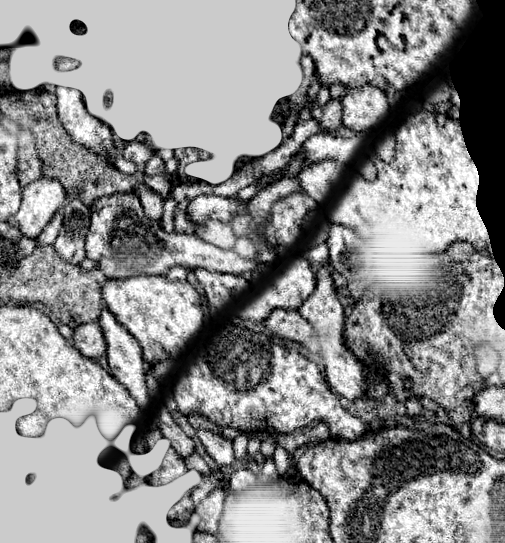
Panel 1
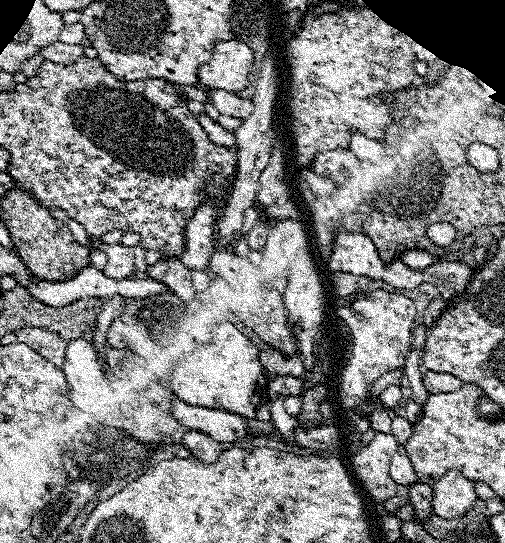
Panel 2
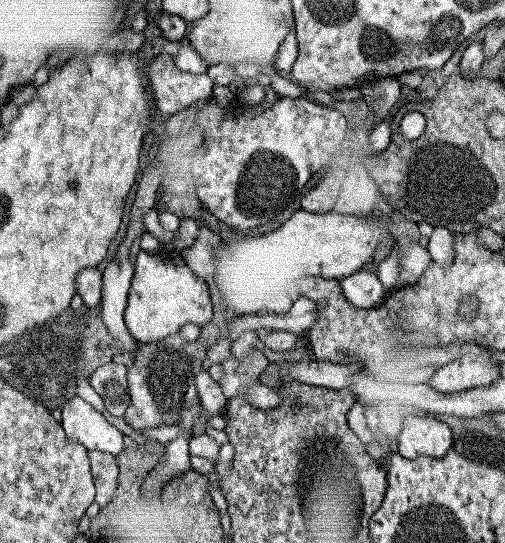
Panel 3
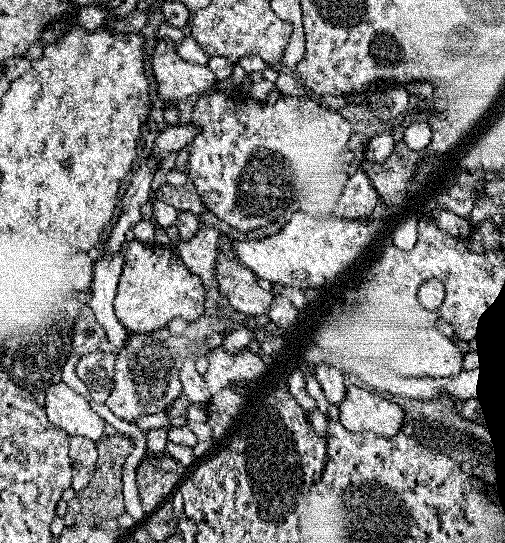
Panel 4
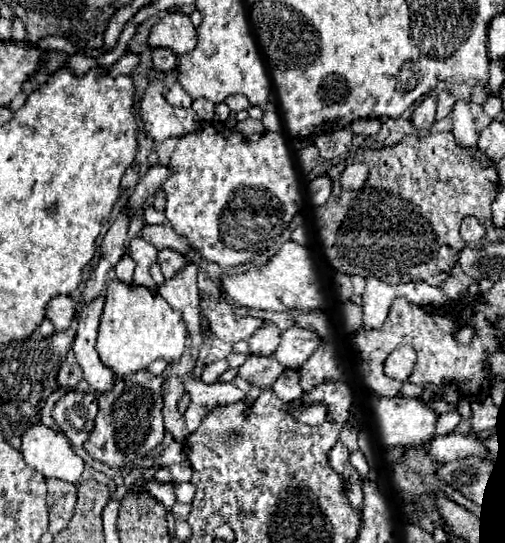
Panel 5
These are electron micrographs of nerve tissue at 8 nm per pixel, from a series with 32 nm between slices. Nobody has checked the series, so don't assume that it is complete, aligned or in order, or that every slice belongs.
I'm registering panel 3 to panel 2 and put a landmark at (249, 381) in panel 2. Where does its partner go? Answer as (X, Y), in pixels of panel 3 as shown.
(171, 271)

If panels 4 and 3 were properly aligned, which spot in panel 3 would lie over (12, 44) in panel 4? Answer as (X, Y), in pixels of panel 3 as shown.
(16, 71)

